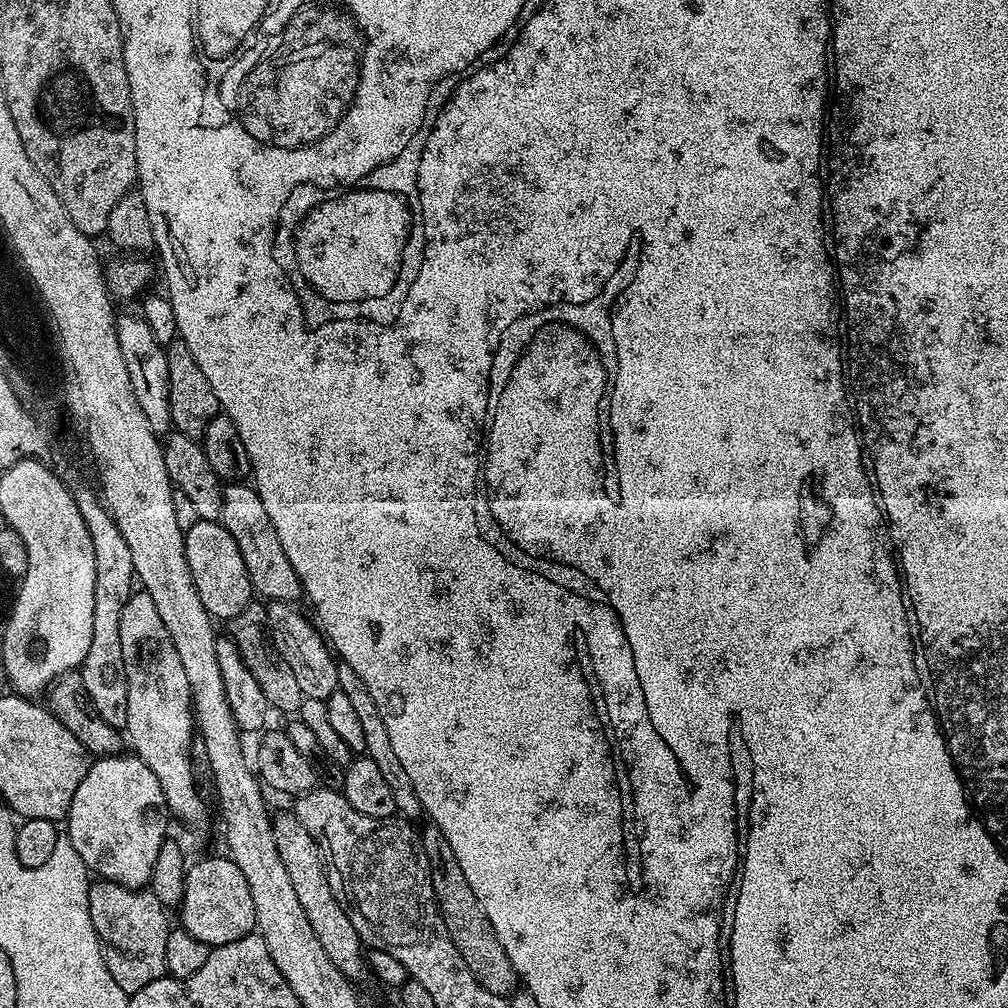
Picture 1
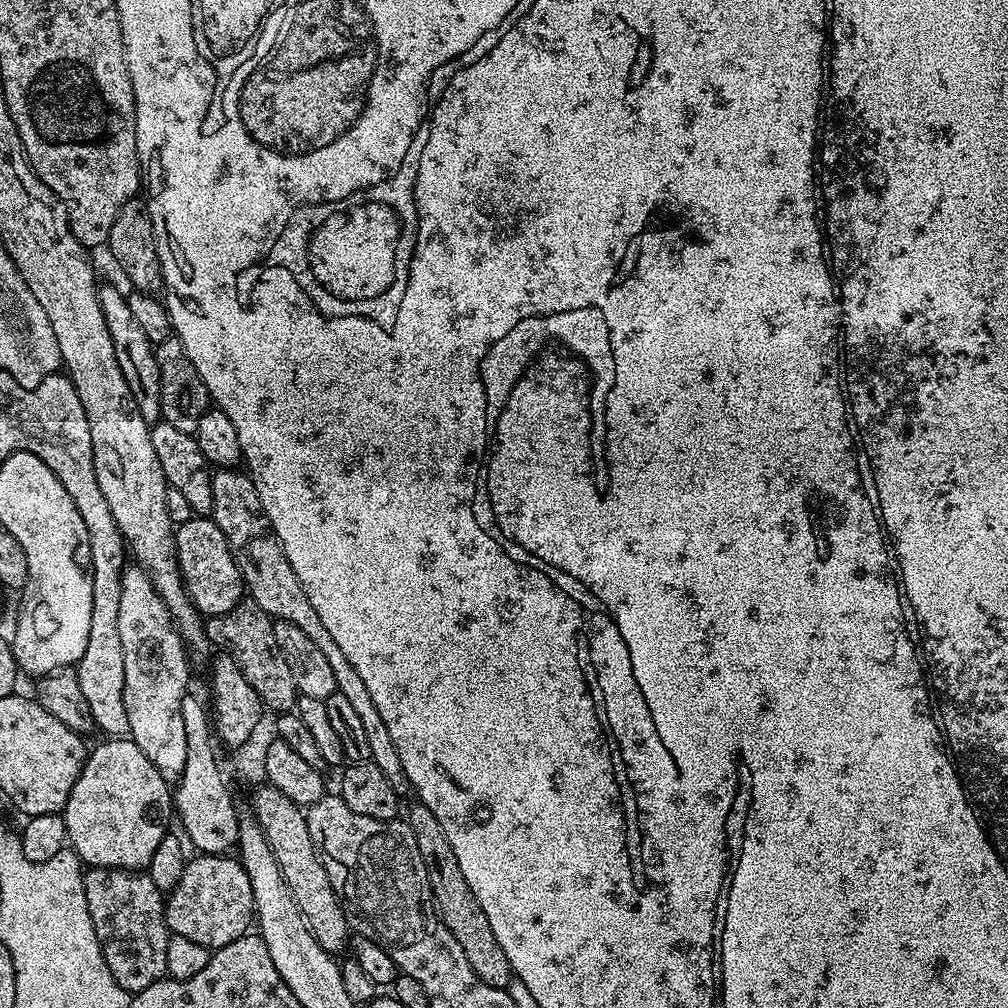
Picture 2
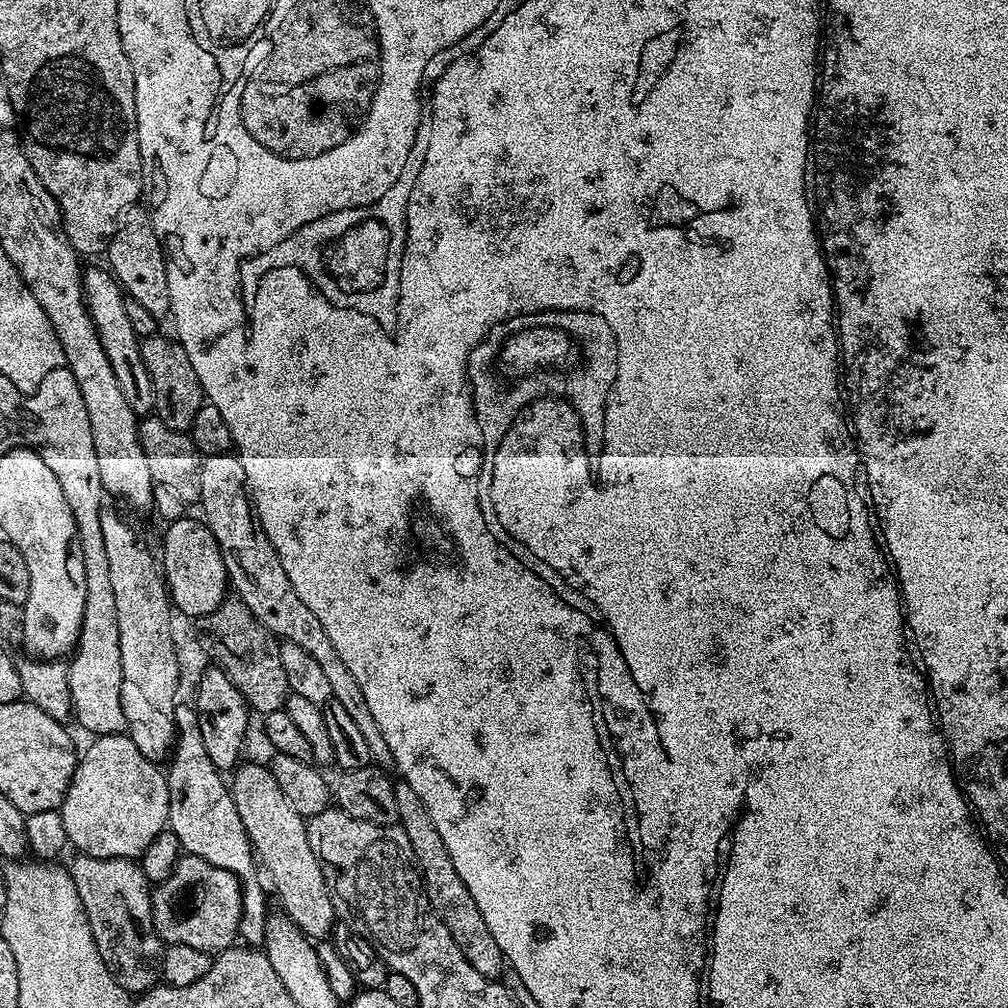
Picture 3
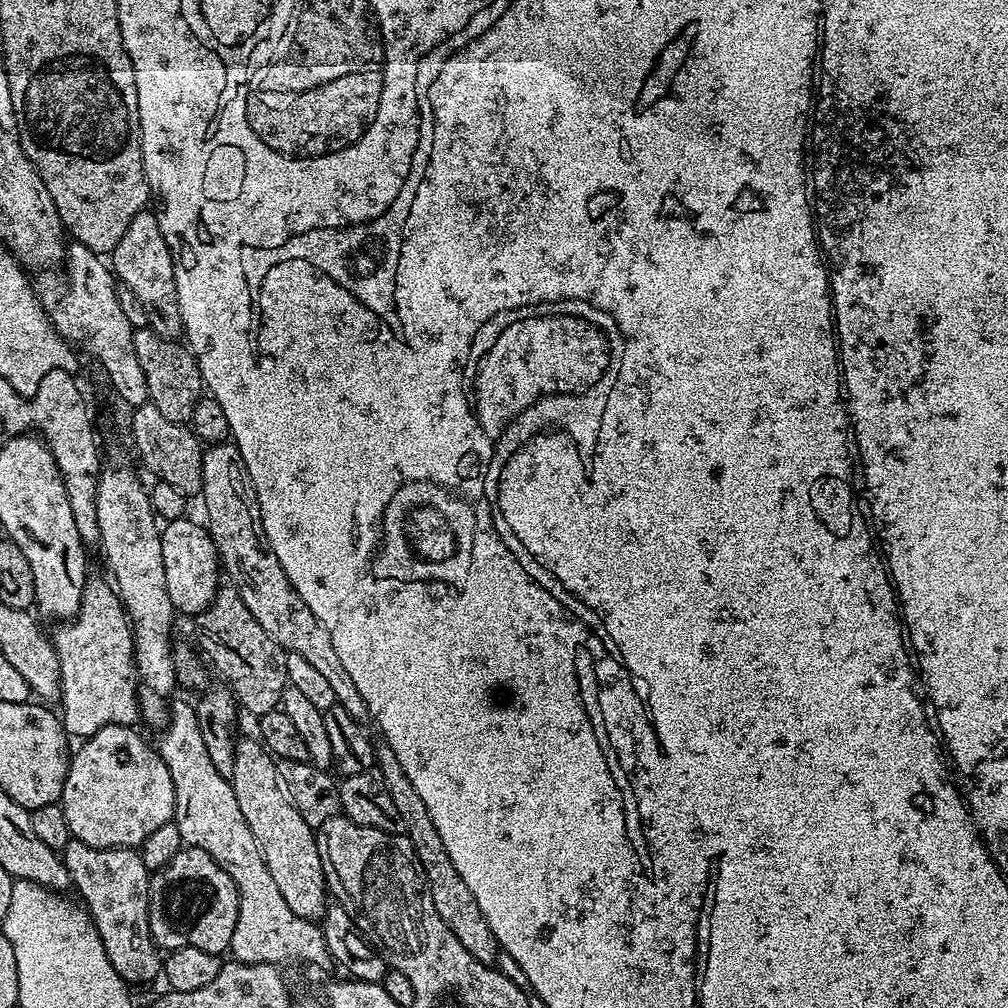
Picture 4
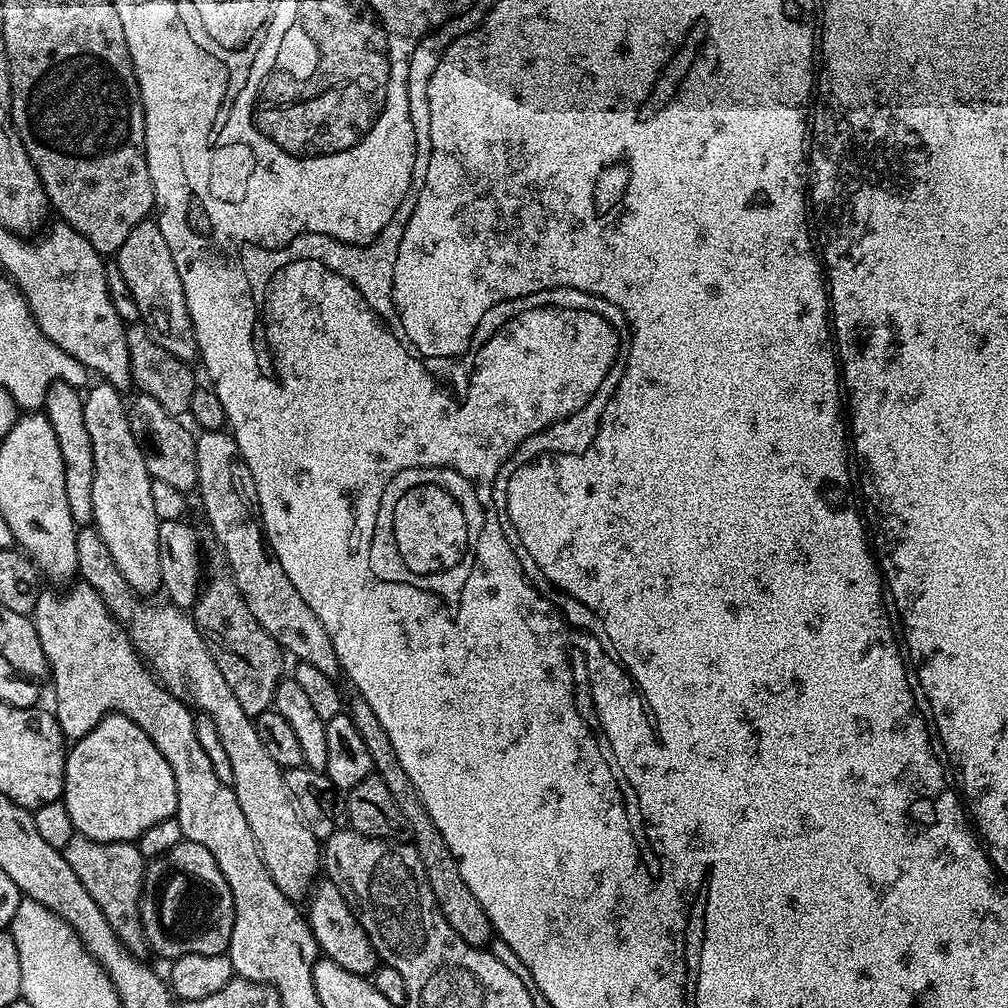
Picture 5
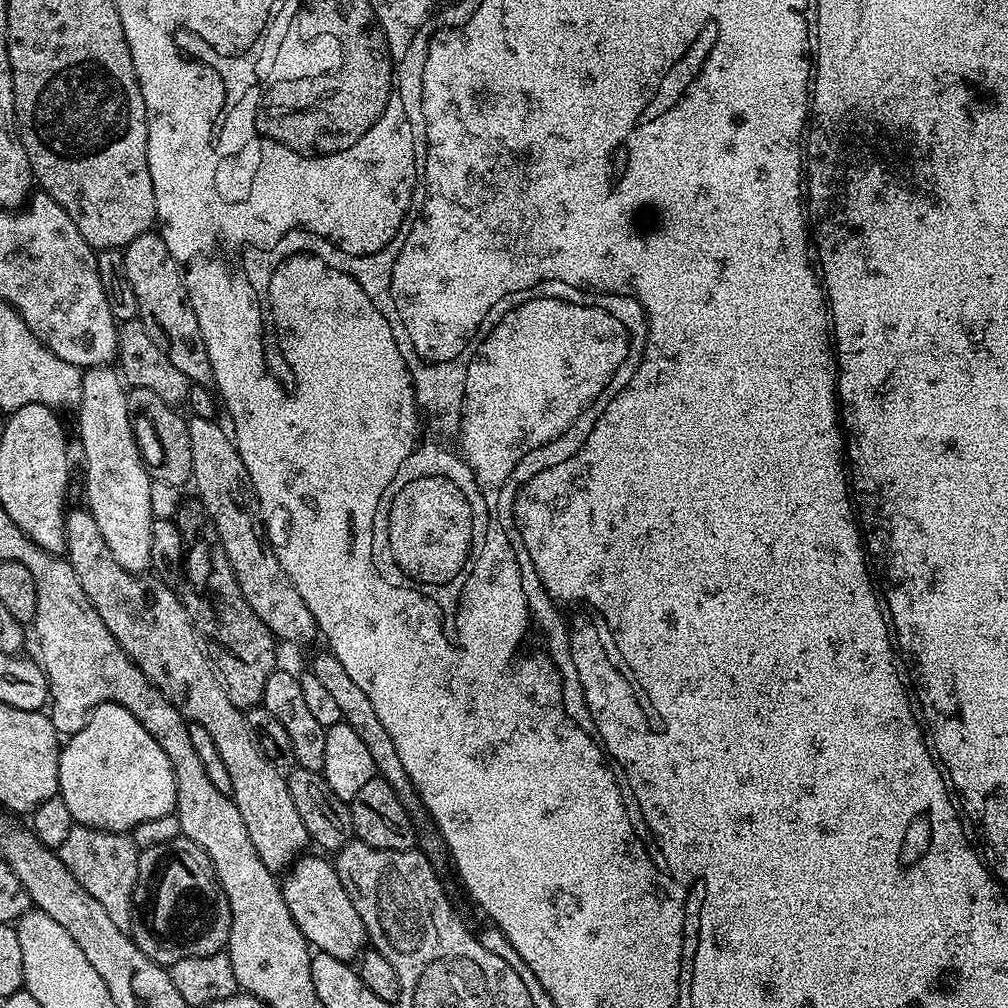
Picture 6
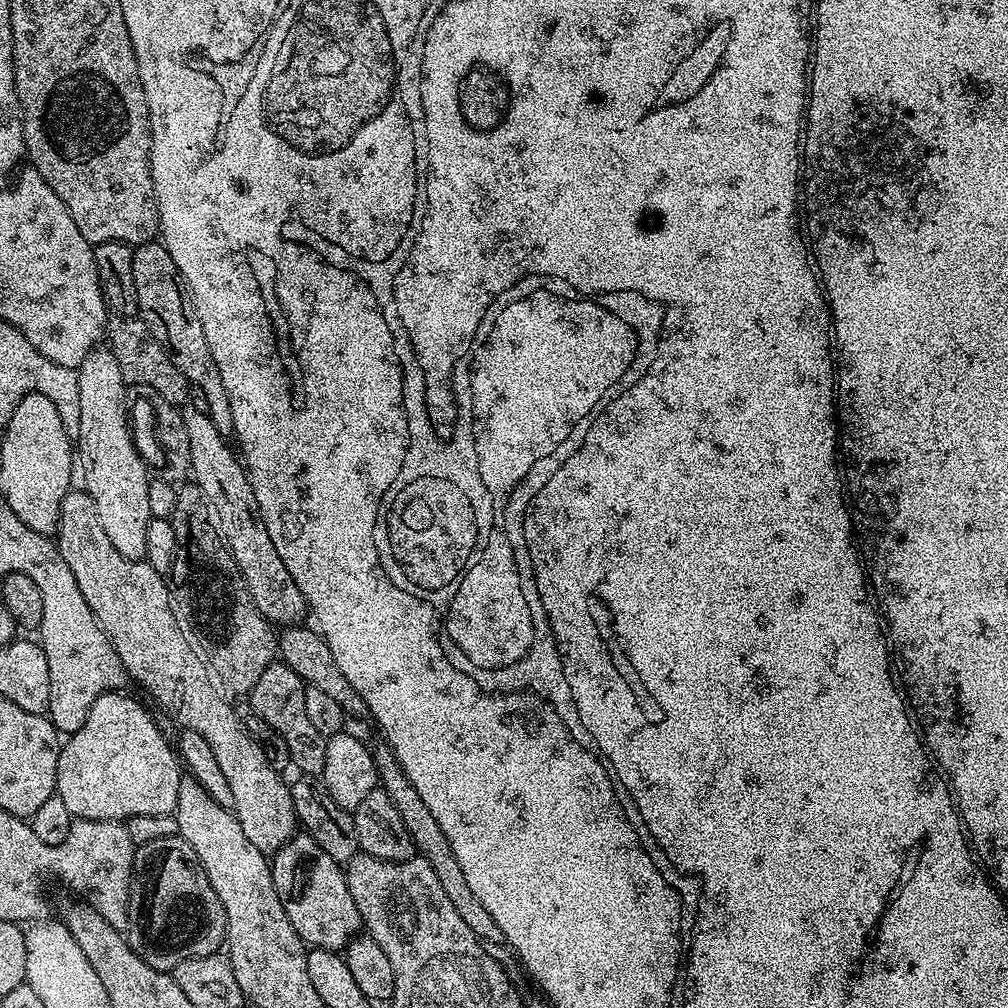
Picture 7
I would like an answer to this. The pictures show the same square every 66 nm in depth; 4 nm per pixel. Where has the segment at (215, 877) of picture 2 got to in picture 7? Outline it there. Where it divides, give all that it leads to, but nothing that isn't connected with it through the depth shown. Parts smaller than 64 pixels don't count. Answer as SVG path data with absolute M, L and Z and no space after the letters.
M177 834L146 842L133 851L126 939L147 964L159 972L171 973L186 958L221 951L227 935L226 910L222 910L222 902L218 902L218 894L214 894L214 886L210 886L210 878L206 878L206 870L202 870L202 862L198 862L198 854L194 854L190 842Z

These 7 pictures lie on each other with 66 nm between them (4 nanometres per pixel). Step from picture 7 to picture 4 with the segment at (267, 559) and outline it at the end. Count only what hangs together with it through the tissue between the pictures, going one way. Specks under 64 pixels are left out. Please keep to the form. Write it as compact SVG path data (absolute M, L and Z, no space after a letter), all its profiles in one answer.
M225 442L204 448L203 500L204 512L208 515L206 527L220 555L223 571L226 573L227 579L228 576L232 579L229 580L231 587L235 588L236 593L242 598L242 602L246 602L250 614L254 614L254 618L258 618L258 626L262 626L262 630L266 630L266 634L270 634L270 638L274 638L274 642L281 644L285 652L298 654L302 658L306 658L306 662L310 662L310 666L318 666L318 670L326 678L327 684L334 689L334 698L337 704L342 706L342 710L346 710L346 714L350 714L350 718L361 722L367 721L369 714L366 702L362 698L362 694L358 694L358 686L354 686L350 674L346 674L346 666L342 666L342 661L334 651L334 642L330 642L330 634L326 634L326 626L322 626L322 622L318 622L318 618L314 618L310 606L306 606L306 602L302 602L298 590L294 590L290 578L286 578L286 570L282 570L282 562L278 562L278 554L274 554L274 550L266 538L254 482L250 478L250 470L246 470L246 462L242 462L242 454L236 449L235 444Z

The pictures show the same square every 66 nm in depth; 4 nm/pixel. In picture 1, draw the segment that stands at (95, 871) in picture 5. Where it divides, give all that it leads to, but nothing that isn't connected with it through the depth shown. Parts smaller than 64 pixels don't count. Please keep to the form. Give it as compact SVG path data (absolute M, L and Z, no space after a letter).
M96 878L88 886L88 905L90 922L94 922L94 930L100 939L106 970L110 970L110 978L114 978L114 982L118 982L124 992L131 994L142 990L142 986L150 986L150 982L166 975L169 913L162 902L154 898L152 891L127 888L118 882Z

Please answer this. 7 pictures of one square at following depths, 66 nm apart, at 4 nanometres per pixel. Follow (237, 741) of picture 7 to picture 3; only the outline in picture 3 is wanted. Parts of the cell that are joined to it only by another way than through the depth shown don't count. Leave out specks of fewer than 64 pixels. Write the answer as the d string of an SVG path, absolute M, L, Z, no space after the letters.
M241 763L234 775L236 777L231 777L230 780L234 806L238 806L242 826L246 826L246 834L266 876L268 871L267 879L270 884L272 879L272 884L280 895L283 913L304 931L309 940L327 941L338 924L338 904L334 899L332 885L324 873L324 866L314 854L314 846L310 846L308 820L298 814L294 806L290 806L290 798L282 794L282 786L278 786L267 763Z

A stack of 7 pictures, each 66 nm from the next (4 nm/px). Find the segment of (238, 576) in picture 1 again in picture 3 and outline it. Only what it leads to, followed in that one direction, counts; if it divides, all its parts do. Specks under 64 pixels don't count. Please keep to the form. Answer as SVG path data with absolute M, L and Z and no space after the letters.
M188 514L180 520L171 521L165 528L168 529L164 532L162 567L173 609L179 615L181 612L193 618L218 610L218 606L229 595L230 581L224 555L214 534L203 519L191 520Z

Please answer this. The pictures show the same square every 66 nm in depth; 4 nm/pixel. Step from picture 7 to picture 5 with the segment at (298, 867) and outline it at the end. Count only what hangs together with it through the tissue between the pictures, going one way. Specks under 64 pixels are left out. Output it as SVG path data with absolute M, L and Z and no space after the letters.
M321 879L311 889L307 904L306 919L316 939L317 949L327 959L342 966L342 970L350 970L350 974L358 974L365 978L371 977L378 967L376 948L370 942L366 930L362 930L358 918L354 918L354 910L350 910L346 898L342 898L342 890L338 890L338 886L334 886L332 880Z

